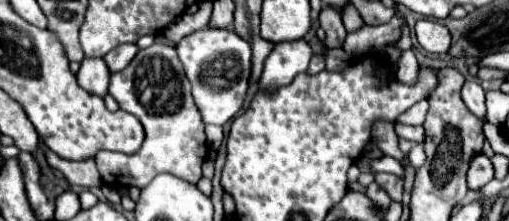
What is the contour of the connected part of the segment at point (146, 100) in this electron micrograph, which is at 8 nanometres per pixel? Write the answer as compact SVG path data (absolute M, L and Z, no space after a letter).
M149 47L141 49L127 69L111 75L109 95L115 97L115 101L119 103L119 107L123 111L139 117L141 125L145 127L145 141L143 141L139 153L133 153L133 155L123 155L123 153L115 153L115 151L99 151L97 153L95 163L101 173L101 179L107 185L143 189L159 173L171 173L171 175L181 177L193 185L201 179L201 165L207 155L205 123L199 117L199 109L191 97L191 83L185 77L185 71L183 71L179 57L161 57L161 51L149 51Z

